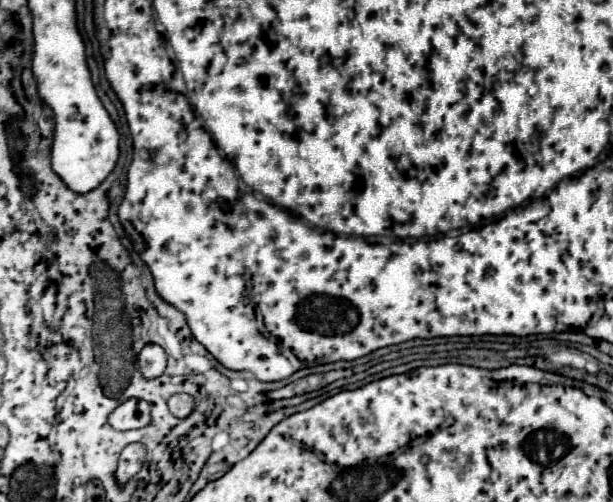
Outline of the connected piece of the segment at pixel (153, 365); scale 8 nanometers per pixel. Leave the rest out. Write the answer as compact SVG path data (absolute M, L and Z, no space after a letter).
M147 344L139 352L139 370L141 370L143 378L157 378L157 376L161 376L165 372L165 366L167 366L167 356L165 356L161 346Z

